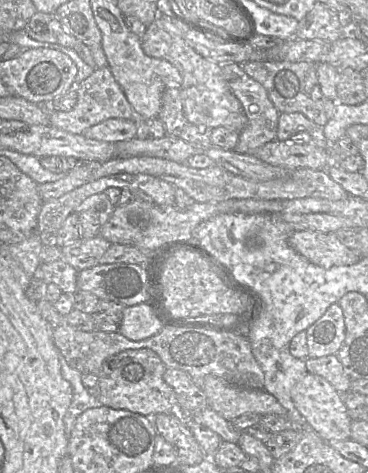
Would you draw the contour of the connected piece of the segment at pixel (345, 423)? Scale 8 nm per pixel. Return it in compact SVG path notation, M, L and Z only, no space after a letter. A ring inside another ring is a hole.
M307 373L291 389L291 399L305 418L309 427L324 441L345 441L350 439L352 420L348 415L344 397L323 377Z

